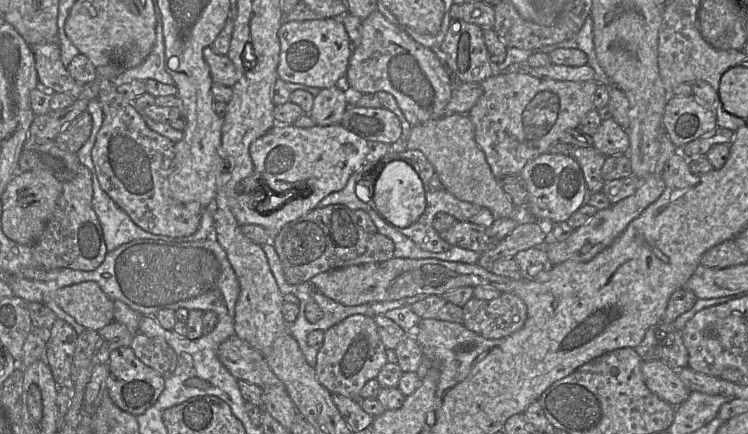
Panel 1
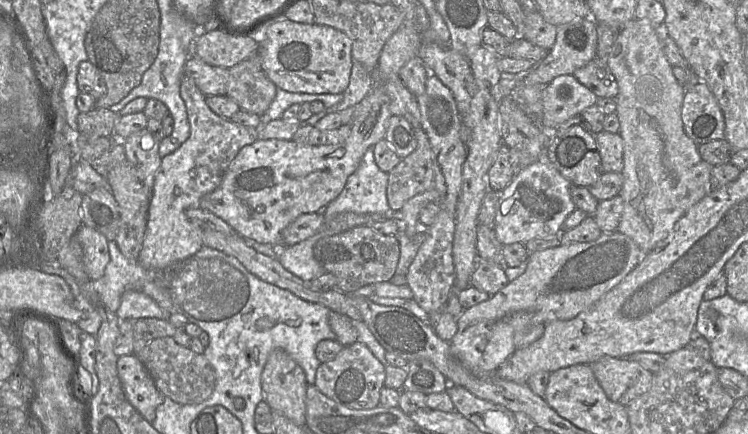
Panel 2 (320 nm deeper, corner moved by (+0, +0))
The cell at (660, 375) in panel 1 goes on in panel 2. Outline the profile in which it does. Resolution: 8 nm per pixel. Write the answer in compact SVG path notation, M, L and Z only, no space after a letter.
M604 357L590 367L607 397L624 406L648 392L653 383L654 374L629 358Z

